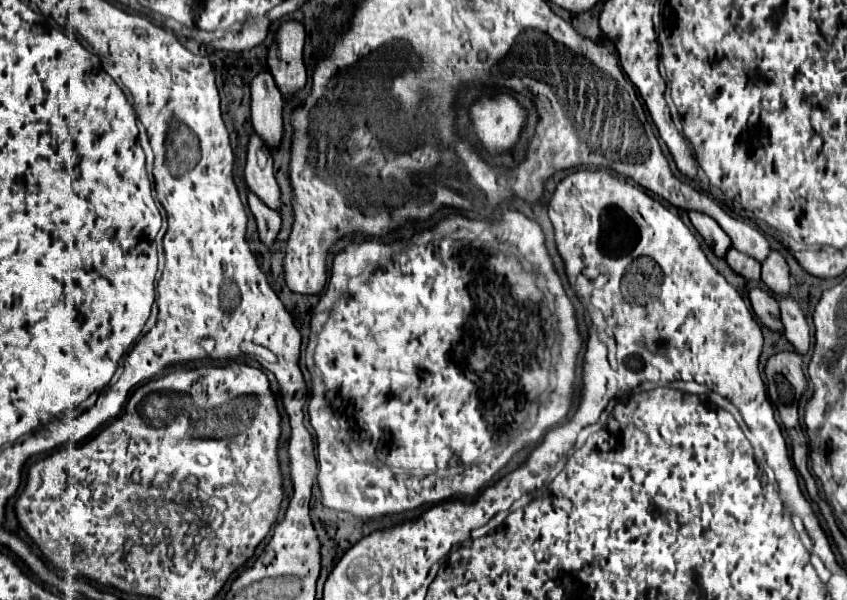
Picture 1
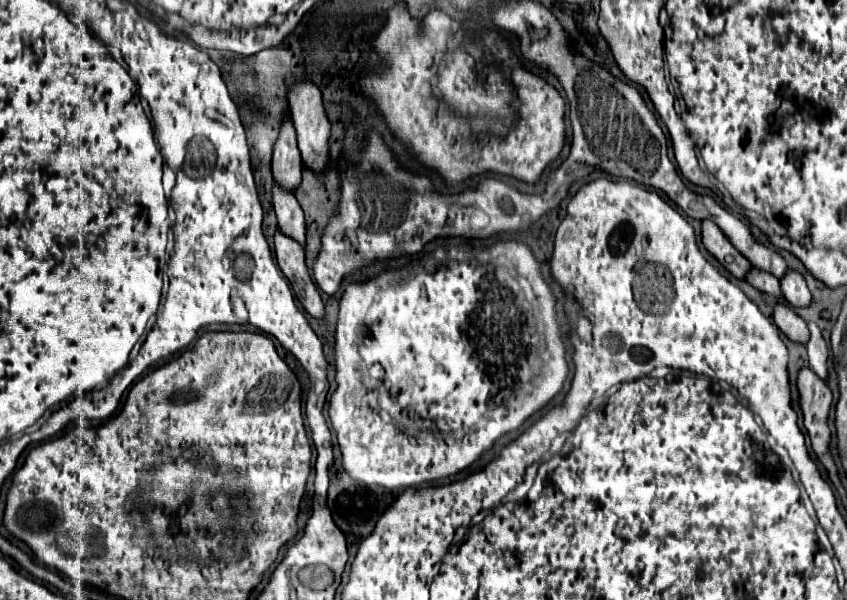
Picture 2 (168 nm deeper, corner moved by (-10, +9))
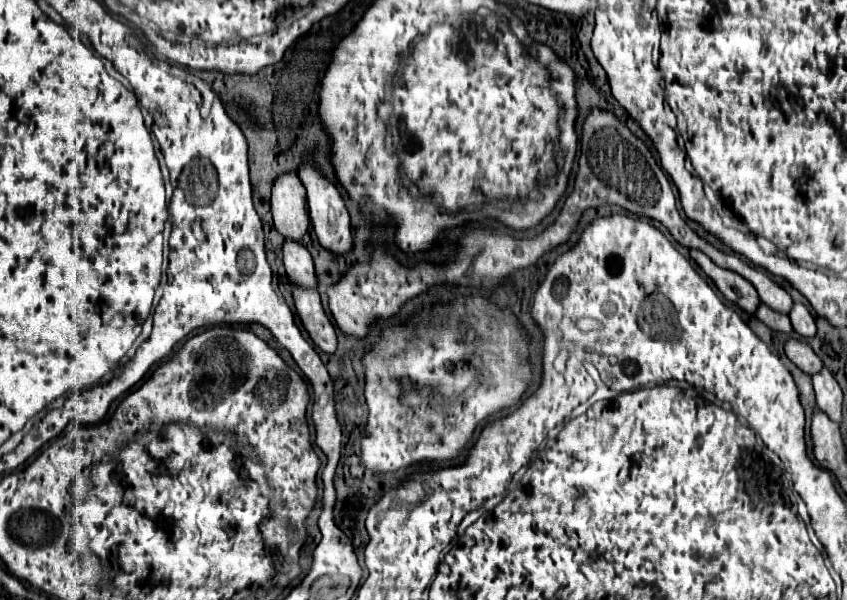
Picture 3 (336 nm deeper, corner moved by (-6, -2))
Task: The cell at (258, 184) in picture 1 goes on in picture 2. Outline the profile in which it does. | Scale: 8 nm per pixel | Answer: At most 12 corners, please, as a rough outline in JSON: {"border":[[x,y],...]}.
{"border":[[273,181],[273,209],[283,233],[305,245],[305,219],[293,191]]}

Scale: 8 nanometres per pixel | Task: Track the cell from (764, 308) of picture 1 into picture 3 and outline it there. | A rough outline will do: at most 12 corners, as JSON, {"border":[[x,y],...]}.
{"border":[[801,338],[785,344],[787,358],[805,374],[821,372],[823,362]]}

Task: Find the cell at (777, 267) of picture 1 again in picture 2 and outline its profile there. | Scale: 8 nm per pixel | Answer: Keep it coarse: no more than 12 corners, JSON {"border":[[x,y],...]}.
{"border":[[787,269],[781,293],[791,307],[807,307],[811,293],[803,275]]}

